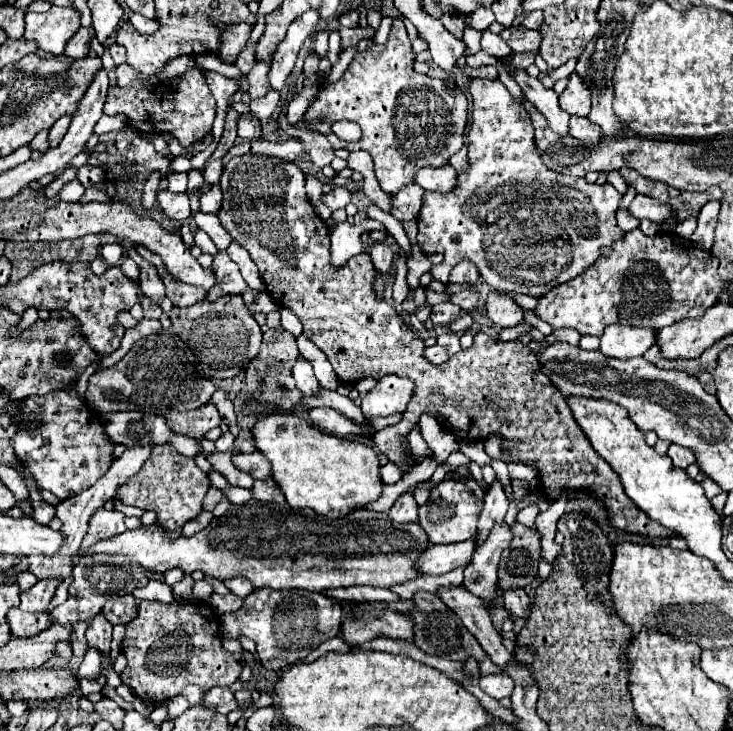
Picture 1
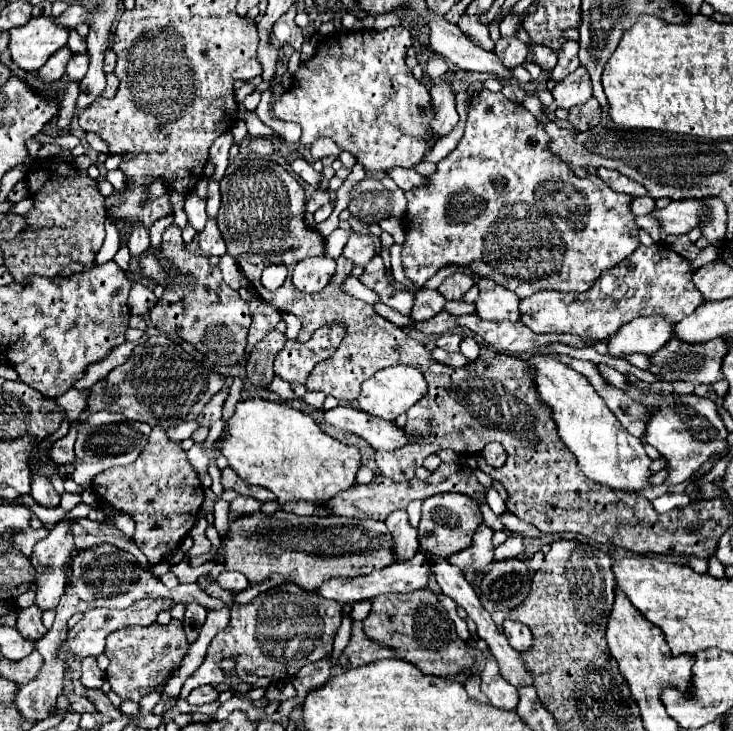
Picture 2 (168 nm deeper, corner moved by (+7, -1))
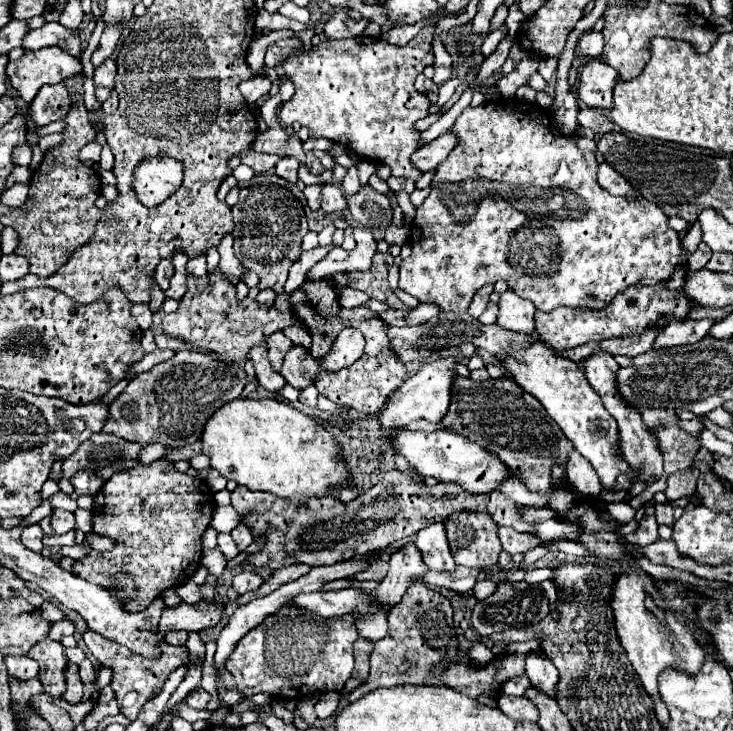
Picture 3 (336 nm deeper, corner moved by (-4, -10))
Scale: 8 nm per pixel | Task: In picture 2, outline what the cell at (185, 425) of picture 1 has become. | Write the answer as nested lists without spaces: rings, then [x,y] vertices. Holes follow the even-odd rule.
[[[153,428],[147,446],[139,458],[127,468],[109,468],[97,474],[91,482],[91,490],[101,502],[113,506],[135,522],[135,544],[147,556],[149,566],[165,560],[167,554],[179,548],[189,530],[197,522],[197,514],[205,500],[203,486],[197,472],[191,468],[187,454],[179,442],[171,442],[163,428]]]

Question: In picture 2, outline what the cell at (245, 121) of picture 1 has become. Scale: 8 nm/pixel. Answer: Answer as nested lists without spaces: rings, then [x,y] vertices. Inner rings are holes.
[[[267,138],[251,140],[251,142],[249,142],[249,148],[251,148],[253,152],[257,152],[259,156],[271,156],[271,154],[273,154],[273,150],[275,150],[273,142],[271,142],[271,140],[267,140]]]

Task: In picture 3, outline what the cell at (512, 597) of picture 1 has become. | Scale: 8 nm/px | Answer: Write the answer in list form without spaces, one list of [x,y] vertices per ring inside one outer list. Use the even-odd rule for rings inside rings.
[[[542,651],[526,653],[526,675],[534,687],[554,697],[554,687],[558,683],[558,669],[546,655],[542,655]]]

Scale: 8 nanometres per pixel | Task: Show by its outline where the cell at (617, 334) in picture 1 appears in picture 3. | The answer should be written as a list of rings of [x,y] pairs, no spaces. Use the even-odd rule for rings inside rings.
[[[684,319],[684,321],[670,321],[660,335],[656,337],[656,343],[652,345],[652,349],[664,349],[664,347],[678,347],[678,345],[690,345],[700,341],[708,329],[712,327],[712,319],[702,319],[702,321],[692,321],[692,319]]]

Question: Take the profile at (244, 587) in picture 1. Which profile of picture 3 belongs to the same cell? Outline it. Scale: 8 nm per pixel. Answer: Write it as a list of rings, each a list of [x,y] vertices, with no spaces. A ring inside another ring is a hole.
[[[242,571],[234,577],[232,581],[232,589],[238,593],[238,595],[244,595],[246,591],[252,591],[252,589],[258,589],[260,585],[264,583],[264,579],[252,571]]]

